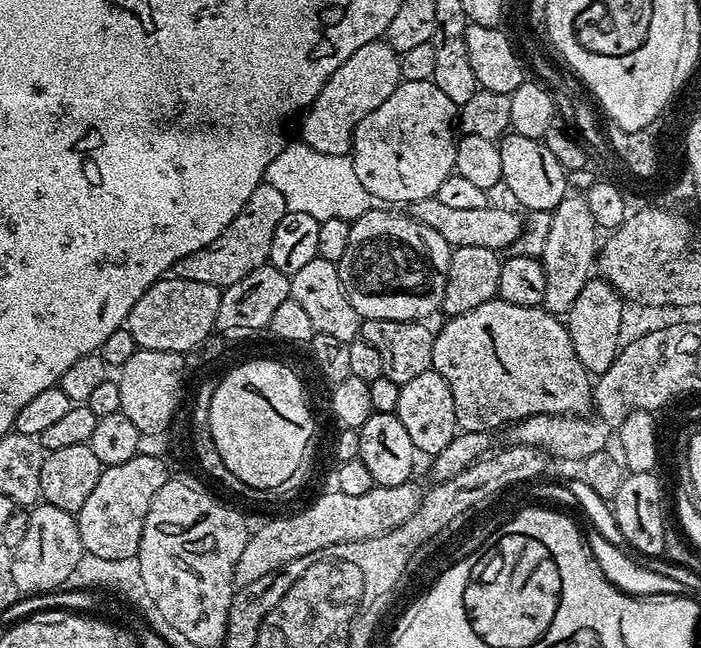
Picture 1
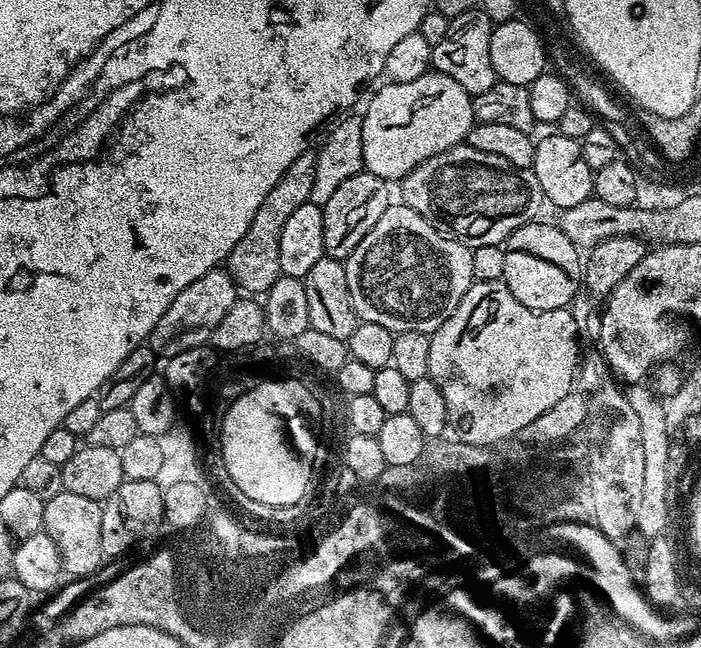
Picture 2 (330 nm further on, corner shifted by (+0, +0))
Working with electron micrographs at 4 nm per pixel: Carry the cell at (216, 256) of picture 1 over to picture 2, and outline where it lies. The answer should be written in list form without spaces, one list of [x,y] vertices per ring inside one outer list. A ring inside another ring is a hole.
[[[309,150],[303,152],[282,174],[280,181],[262,198],[262,206],[258,206],[258,214],[254,214],[254,222],[250,222],[250,230],[242,234],[238,246],[230,250],[226,261],[226,271],[232,276],[237,289],[244,294],[266,294],[270,286],[274,286],[276,279],[282,274],[278,262],[278,241],[282,239],[282,226],[290,219],[290,214],[298,210],[298,206],[309,203],[314,190],[314,166],[316,165],[316,152]]]

